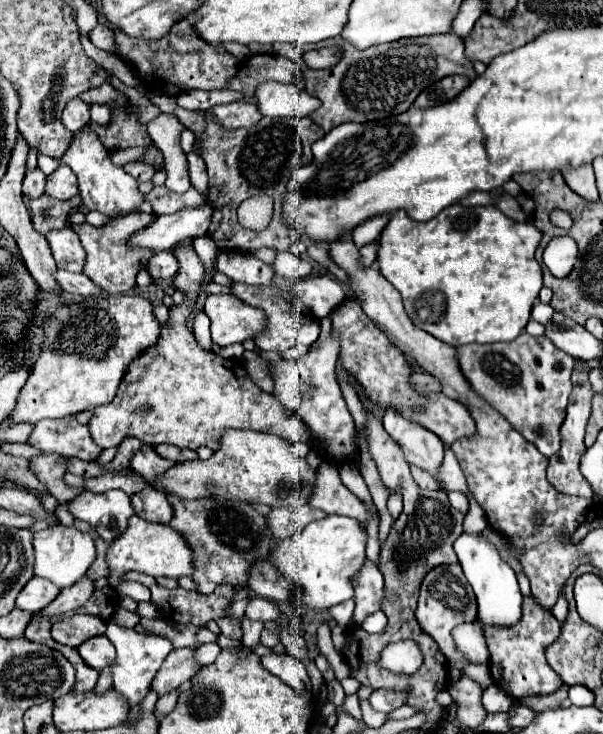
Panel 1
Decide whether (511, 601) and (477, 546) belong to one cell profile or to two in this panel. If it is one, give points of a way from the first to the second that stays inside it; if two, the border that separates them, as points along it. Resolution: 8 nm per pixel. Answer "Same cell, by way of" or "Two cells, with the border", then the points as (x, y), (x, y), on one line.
Same cell, by way of (493, 574)

